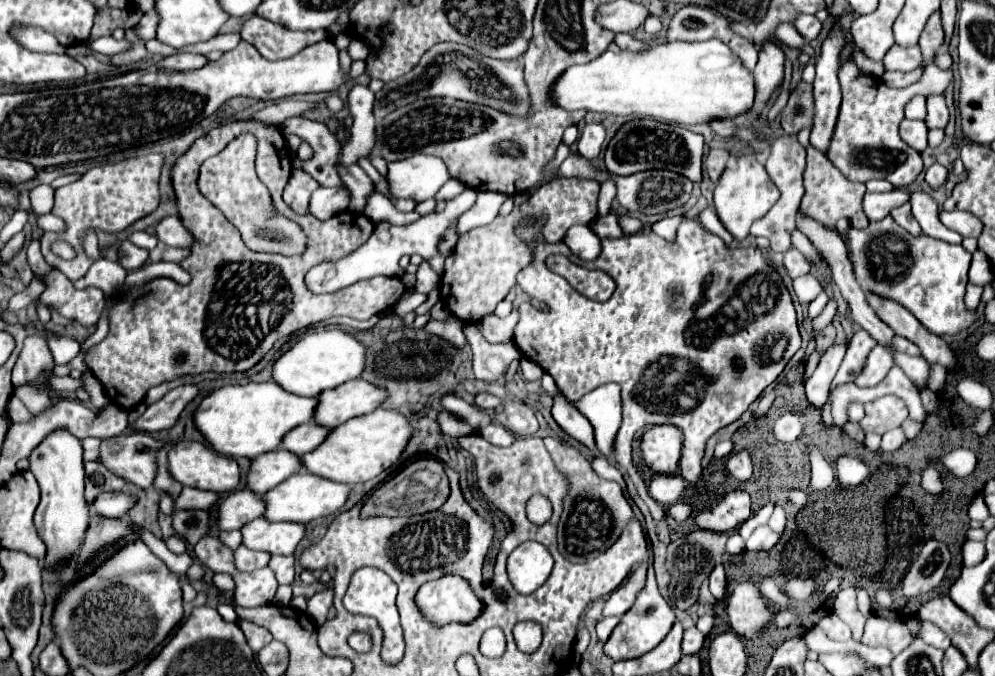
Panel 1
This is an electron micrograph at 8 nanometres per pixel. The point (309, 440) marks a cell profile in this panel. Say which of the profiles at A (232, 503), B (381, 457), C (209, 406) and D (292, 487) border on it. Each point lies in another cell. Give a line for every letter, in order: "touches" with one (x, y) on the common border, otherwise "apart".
A: apart
B: touches (317, 445)
C: touches (290, 430)
D: apart

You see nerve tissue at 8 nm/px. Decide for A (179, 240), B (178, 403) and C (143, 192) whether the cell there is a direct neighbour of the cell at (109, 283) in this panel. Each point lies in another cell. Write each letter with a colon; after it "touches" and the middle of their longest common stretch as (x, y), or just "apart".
A: apart
B: apart
C: touches (85, 273)

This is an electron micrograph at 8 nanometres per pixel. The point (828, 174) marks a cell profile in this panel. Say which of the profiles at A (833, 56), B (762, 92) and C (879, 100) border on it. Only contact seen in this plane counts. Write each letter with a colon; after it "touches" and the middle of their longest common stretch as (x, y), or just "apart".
A: touches (816, 149)
B: apart
C: touches (842, 172)

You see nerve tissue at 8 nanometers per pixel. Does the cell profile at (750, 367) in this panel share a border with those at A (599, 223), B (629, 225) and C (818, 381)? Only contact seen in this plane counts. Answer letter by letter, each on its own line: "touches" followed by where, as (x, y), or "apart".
A: touches (613, 237)
B: touches (633, 232)
C: apart

